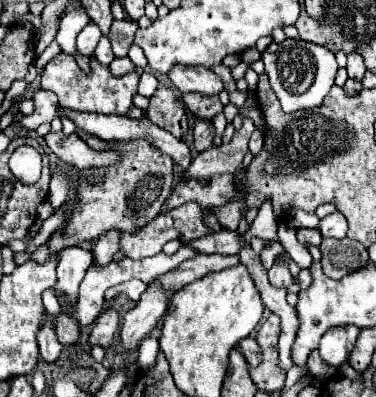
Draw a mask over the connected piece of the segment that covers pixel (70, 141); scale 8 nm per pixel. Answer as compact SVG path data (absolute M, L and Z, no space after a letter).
M63 131L47 133L45 143L61 161L75 165L79 169L89 169L89 167L107 165L115 161L115 153L107 153L107 151L101 153L91 149L85 141L77 137L77 133L71 133L71 135L65 135Z

